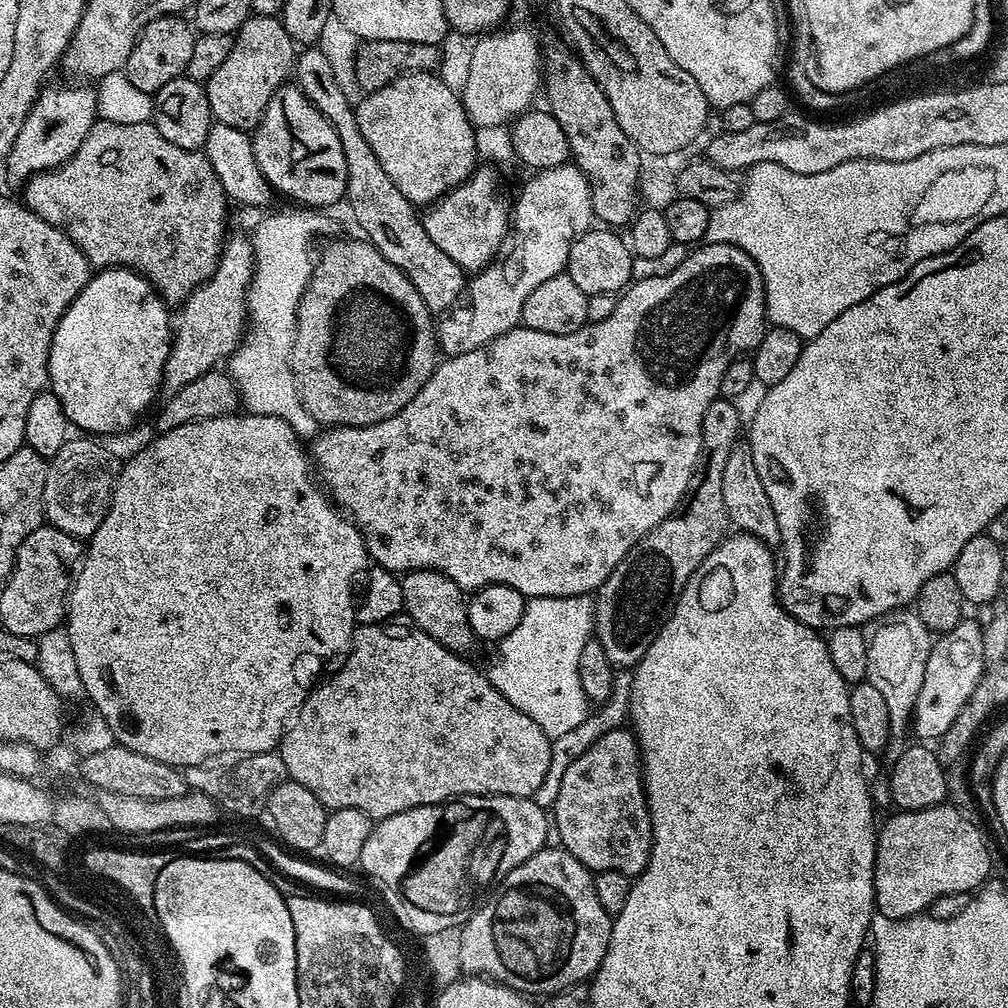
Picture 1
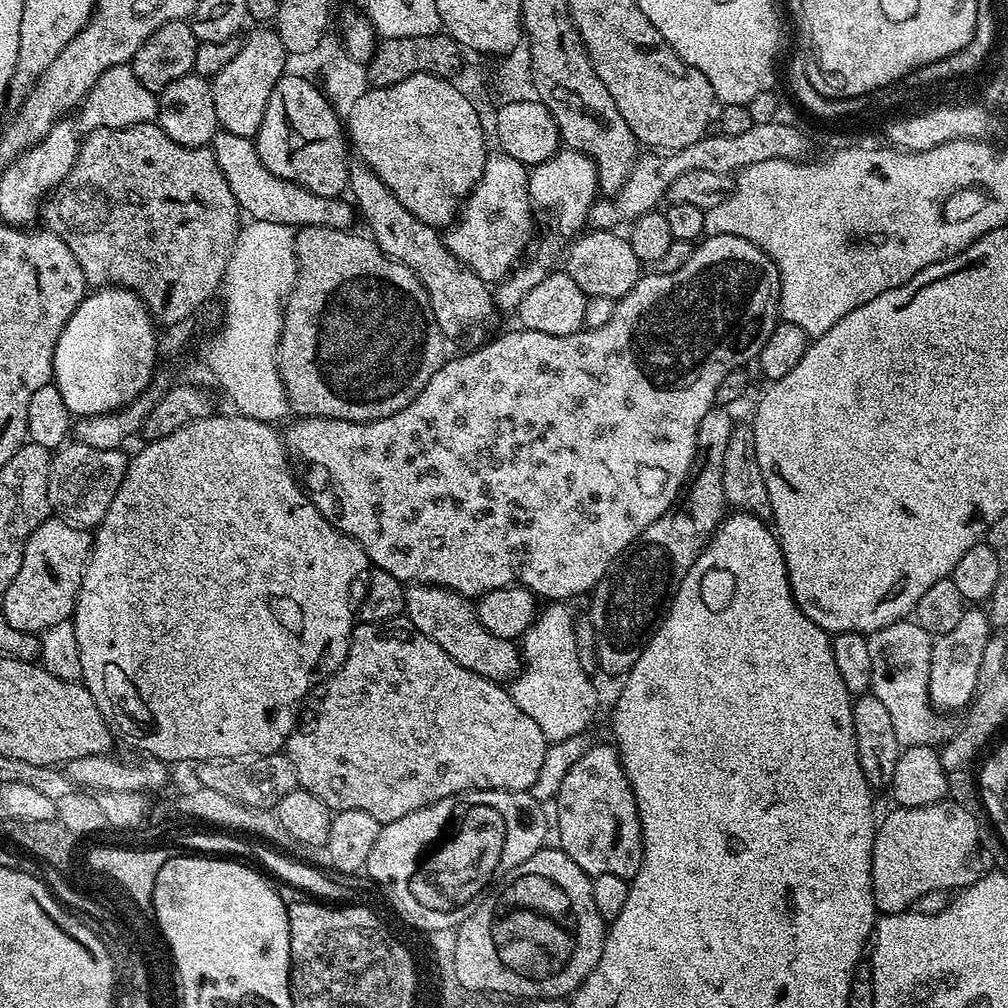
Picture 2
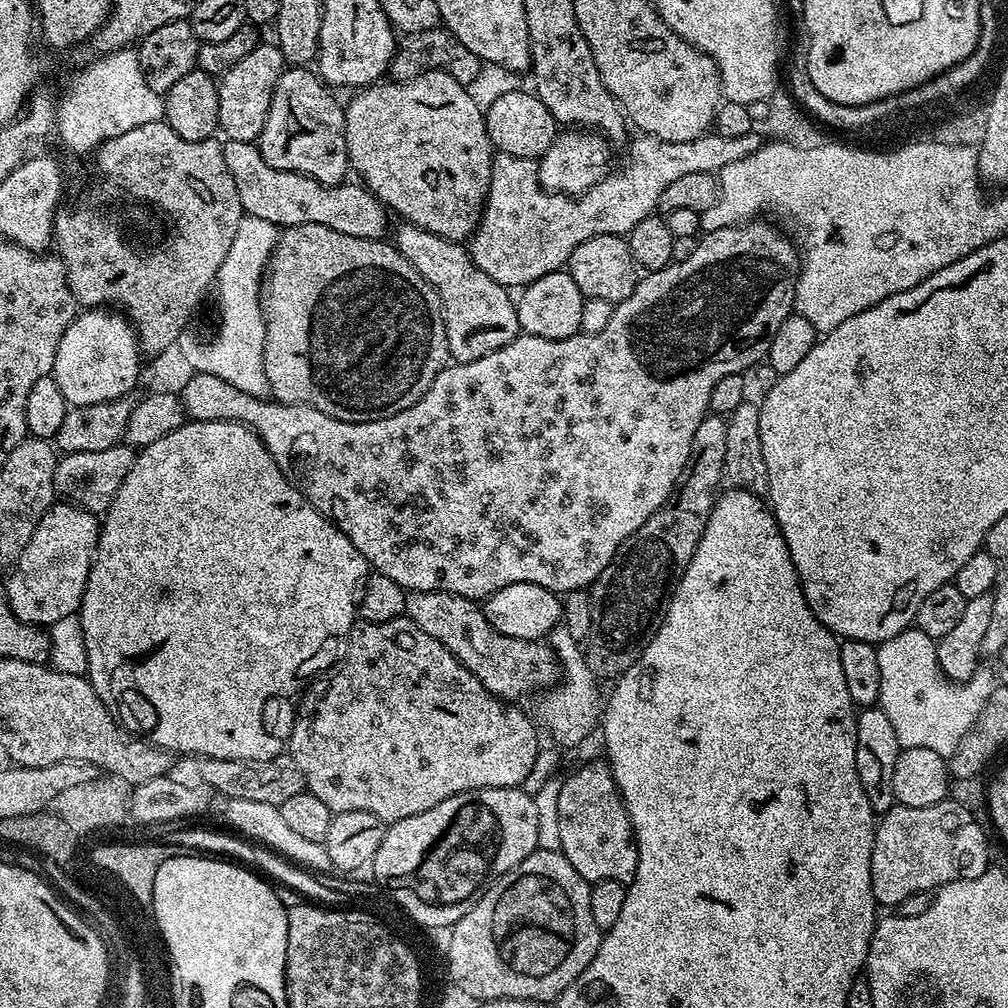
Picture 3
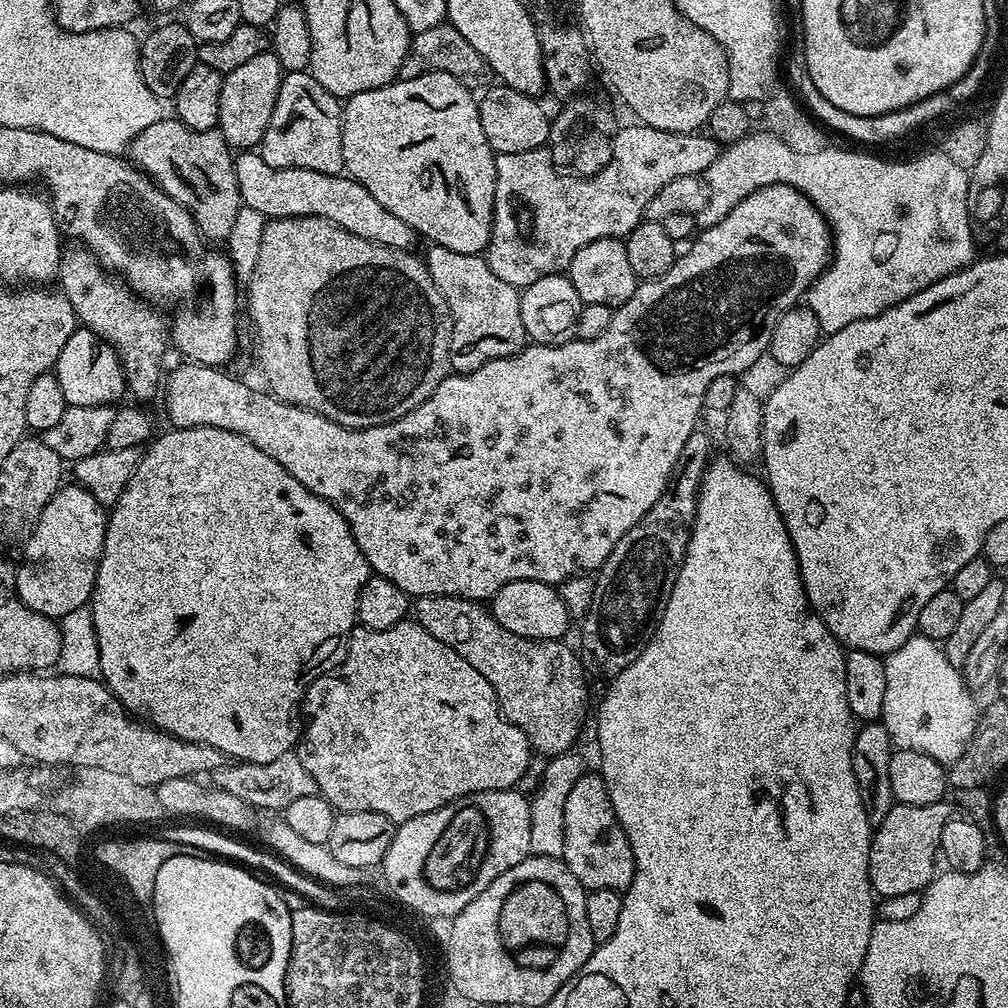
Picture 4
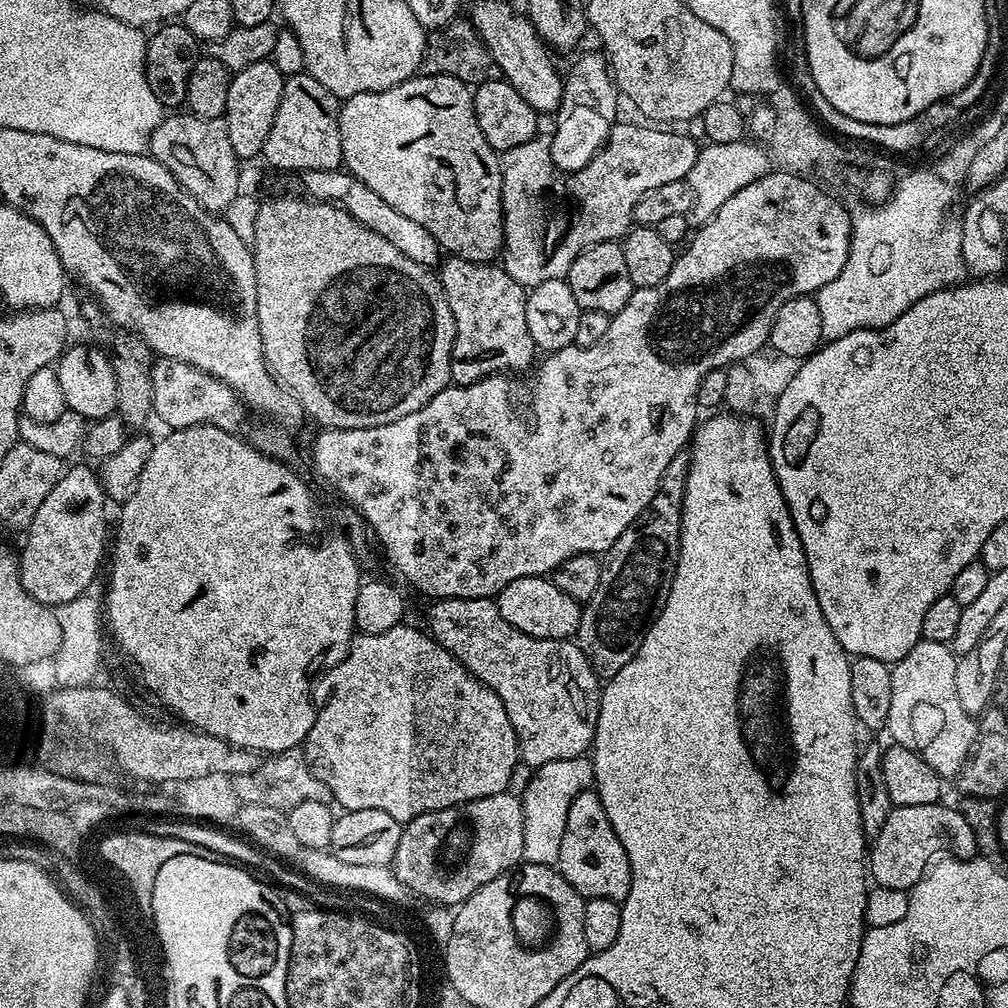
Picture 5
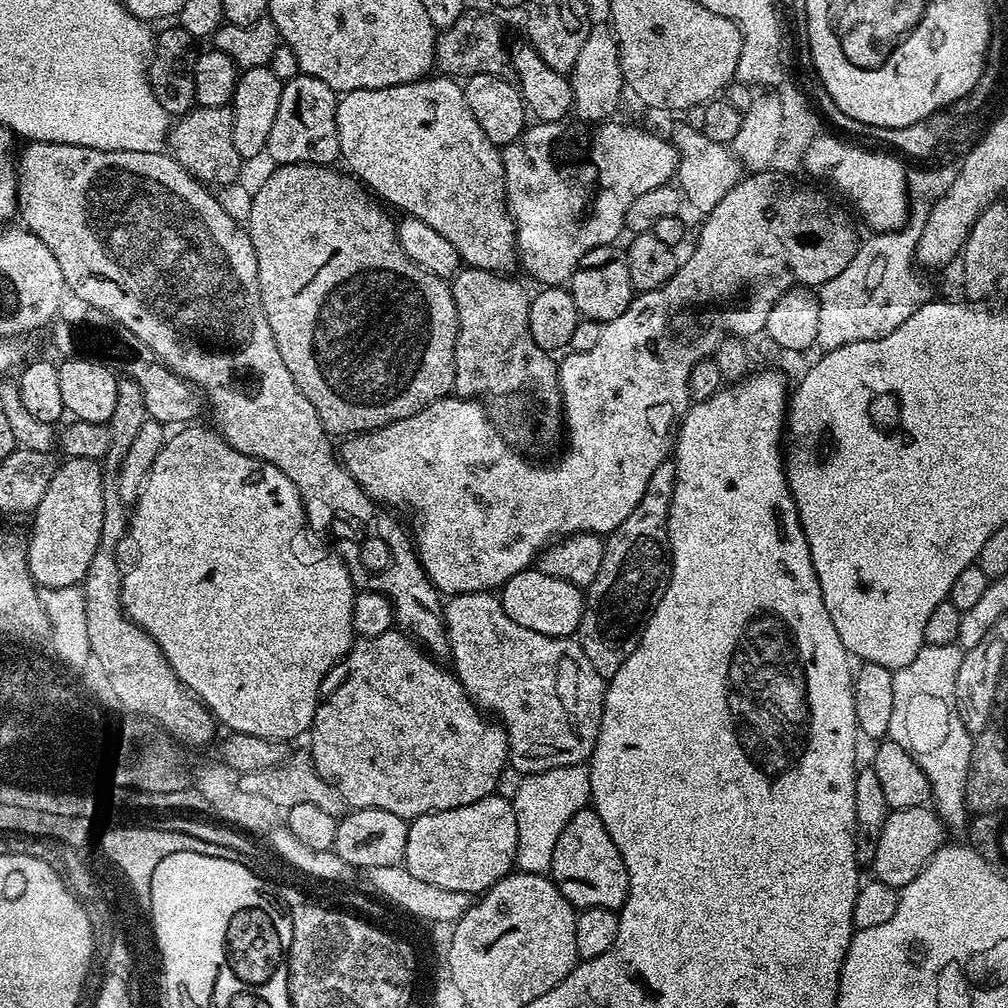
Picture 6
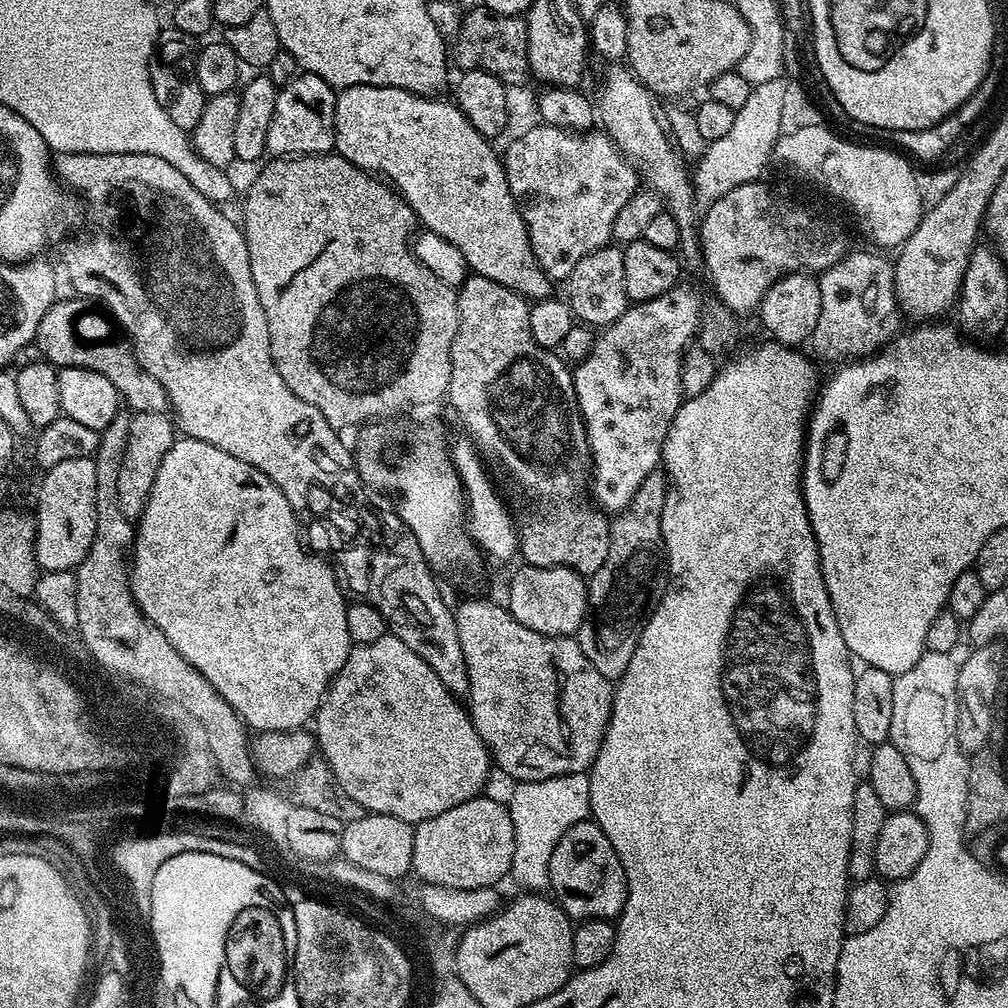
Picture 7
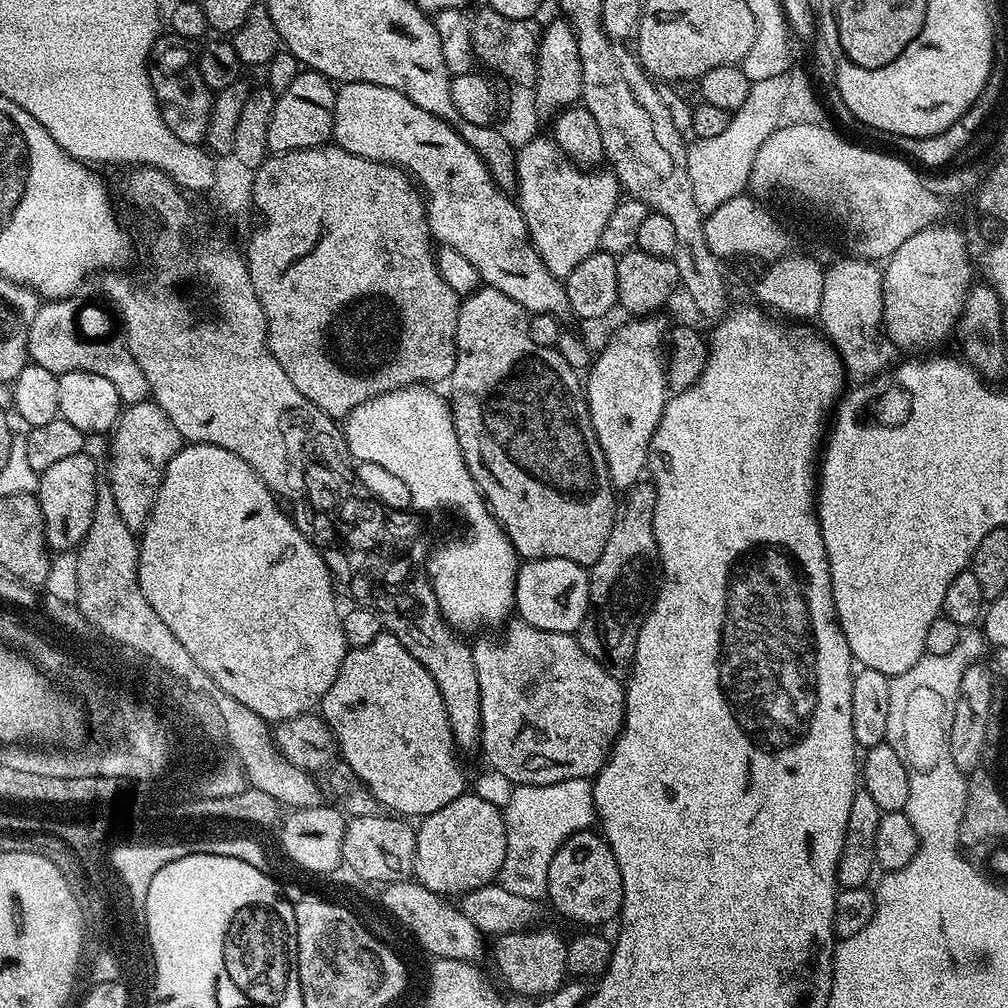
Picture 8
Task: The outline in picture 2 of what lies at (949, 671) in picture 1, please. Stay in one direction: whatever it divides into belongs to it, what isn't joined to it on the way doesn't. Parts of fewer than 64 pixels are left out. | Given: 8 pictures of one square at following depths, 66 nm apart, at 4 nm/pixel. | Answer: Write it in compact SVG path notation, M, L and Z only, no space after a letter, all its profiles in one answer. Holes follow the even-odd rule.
M968 606L965 607L961 620L955 624L954 630L950 630L950 634L942 634L933 639L928 687L928 699L931 700L933 708L948 713L955 708L967 709L971 705L980 688L982 654L985 653L987 640L993 635L994 629L987 611L980 606Z

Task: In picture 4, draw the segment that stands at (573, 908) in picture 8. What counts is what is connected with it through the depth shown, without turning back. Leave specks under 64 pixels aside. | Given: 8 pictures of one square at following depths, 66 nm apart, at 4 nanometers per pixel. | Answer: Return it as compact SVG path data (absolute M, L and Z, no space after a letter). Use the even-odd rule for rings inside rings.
M588 770L574 782L566 797L566 846L563 862L586 890L614 890L623 893L634 878L634 854L616 817L604 780Z

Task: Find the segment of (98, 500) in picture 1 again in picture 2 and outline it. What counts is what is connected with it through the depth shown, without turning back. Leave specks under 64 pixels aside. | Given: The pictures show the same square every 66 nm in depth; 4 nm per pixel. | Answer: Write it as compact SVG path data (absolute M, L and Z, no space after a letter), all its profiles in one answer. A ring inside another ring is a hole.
M68 442L53 455L50 462L48 507L59 519L85 530L95 529L106 518L118 486L128 469L129 457L121 449L92 449L79 442Z

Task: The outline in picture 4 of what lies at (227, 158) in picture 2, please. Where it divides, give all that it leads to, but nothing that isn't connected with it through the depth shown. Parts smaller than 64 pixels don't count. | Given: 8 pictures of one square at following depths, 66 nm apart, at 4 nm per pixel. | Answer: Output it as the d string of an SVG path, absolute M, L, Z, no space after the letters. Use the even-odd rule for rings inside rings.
M244 150L235 157L238 190L243 207L258 210L265 218L281 220L287 216L317 216L334 222L358 238L366 238L375 244L391 248L411 249L418 240L415 230L406 226L402 218L390 214L366 186L347 174L331 176L318 174L318 170L301 168L275 168L260 157L259 151Z

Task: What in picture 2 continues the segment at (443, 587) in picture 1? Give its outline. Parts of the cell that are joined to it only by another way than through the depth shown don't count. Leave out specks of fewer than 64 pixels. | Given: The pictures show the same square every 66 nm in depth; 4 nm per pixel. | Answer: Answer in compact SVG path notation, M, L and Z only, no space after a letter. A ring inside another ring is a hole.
M409 584L404 590L404 616L426 634L454 662L466 666L474 674L485 676L487 680L508 682L522 667L522 652L513 641L498 638L482 626L476 617L476 605L469 597L459 596L450 588L439 588L433 584Z

